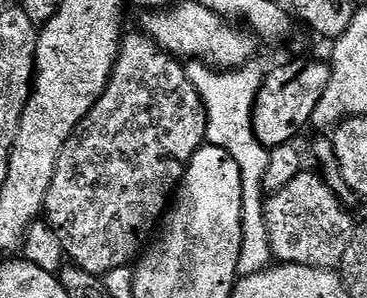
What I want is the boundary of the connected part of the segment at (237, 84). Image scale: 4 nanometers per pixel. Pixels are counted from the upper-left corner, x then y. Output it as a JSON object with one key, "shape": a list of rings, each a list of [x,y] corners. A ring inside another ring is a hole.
{"shape":[[[192,61],[186,67],[190,81],[194,89],[198,89],[208,114],[207,142],[213,147],[226,149],[242,173],[242,245],[236,262],[236,273],[240,277],[263,271],[274,259],[264,220],[264,178],[272,167],[272,159],[268,156],[271,155],[269,148],[258,141],[252,124],[254,105],[266,78],[266,71],[256,66],[217,69],[203,61]]]}

